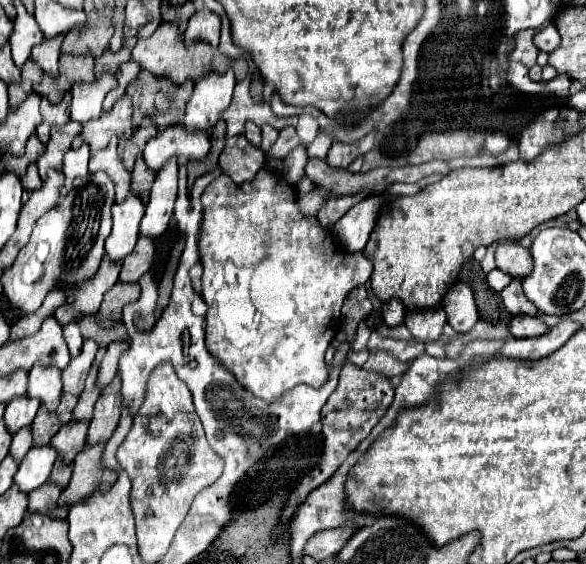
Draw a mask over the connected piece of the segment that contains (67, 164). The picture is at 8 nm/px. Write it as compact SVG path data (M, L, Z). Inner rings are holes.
M83 143L79 149L69 149L63 157L63 173L65 173L65 183L61 187L61 193L67 195L71 189L73 189L73 181L77 177L87 177L89 175L89 169L87 169L87 163L89 163L89 145Z

